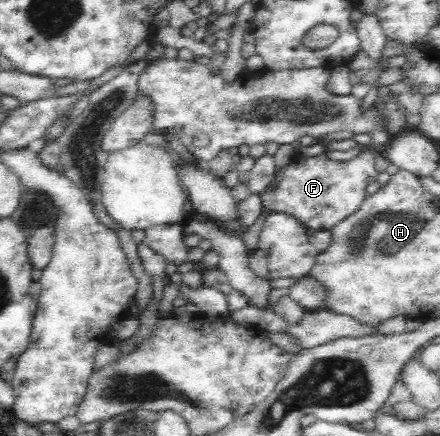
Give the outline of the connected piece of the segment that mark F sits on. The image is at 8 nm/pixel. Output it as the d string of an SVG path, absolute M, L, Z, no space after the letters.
M364 148L351 160L341 162L331 160L326 152L317 156L293 154L280 172L276 170L271 184L259 194L263 210L293 215L306 228L330 229L362 206L367 196L367 185L375 181L378 175L376 156L377 153L369 148Z

